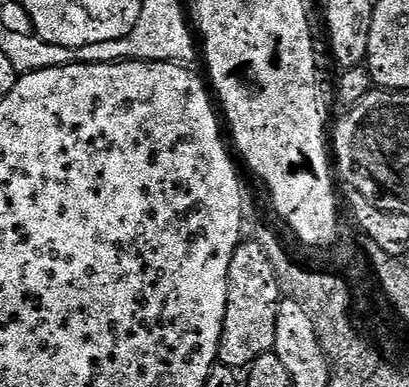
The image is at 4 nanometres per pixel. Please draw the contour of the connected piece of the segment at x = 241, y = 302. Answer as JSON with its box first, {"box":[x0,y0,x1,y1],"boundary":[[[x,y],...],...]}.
{"box":[217,240,283,370],"boundary":[[[247,240],[247,244],[246,241],[239,243],[228,266],[228,298],[218,343],[217,363],[235,370],[249,369],[250,364],[260,358],[260,354],[274,350],[278,306],[283,299],[276,274],[264,250],[257,240]]]}

